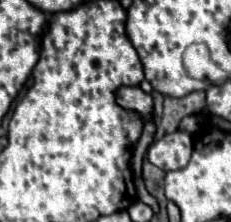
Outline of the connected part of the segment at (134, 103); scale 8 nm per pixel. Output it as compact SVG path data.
M123 86L119 88L117 92L117 104L125 110L133 110L137 114L141 114L143 122L149 122L151 120L151 114L153 114L153 98L151 94L145 94L139 86Z

